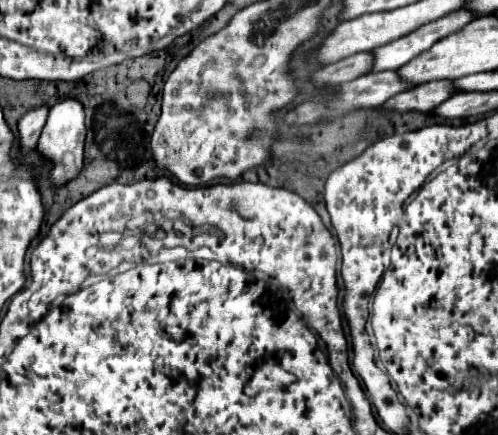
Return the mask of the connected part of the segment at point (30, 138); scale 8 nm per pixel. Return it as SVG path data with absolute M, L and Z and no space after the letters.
M34 106L32 110L28 110L22 120L18 122L18 130L20 130L20 148L22 152L28 152L32 148L36 148L40 132L46 124L46 116L48 116L48 106Z

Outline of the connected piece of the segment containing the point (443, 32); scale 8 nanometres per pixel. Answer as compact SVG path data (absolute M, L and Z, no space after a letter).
M460 10L456 14L448 14L444 18L438 18L430 24L410 32L408 36L396 40L396 42L390 42L382 48L376 48L374 50L376 62L374 62L372 70L374 72L398 70L400 66L404 66L412 58L430 50L434 46L434 42L438 42L440 38L446 38L450 34L456 34L460 28L464 28L466 24L470 24L476 18L480 18L480 14L474 14L470 10Z

